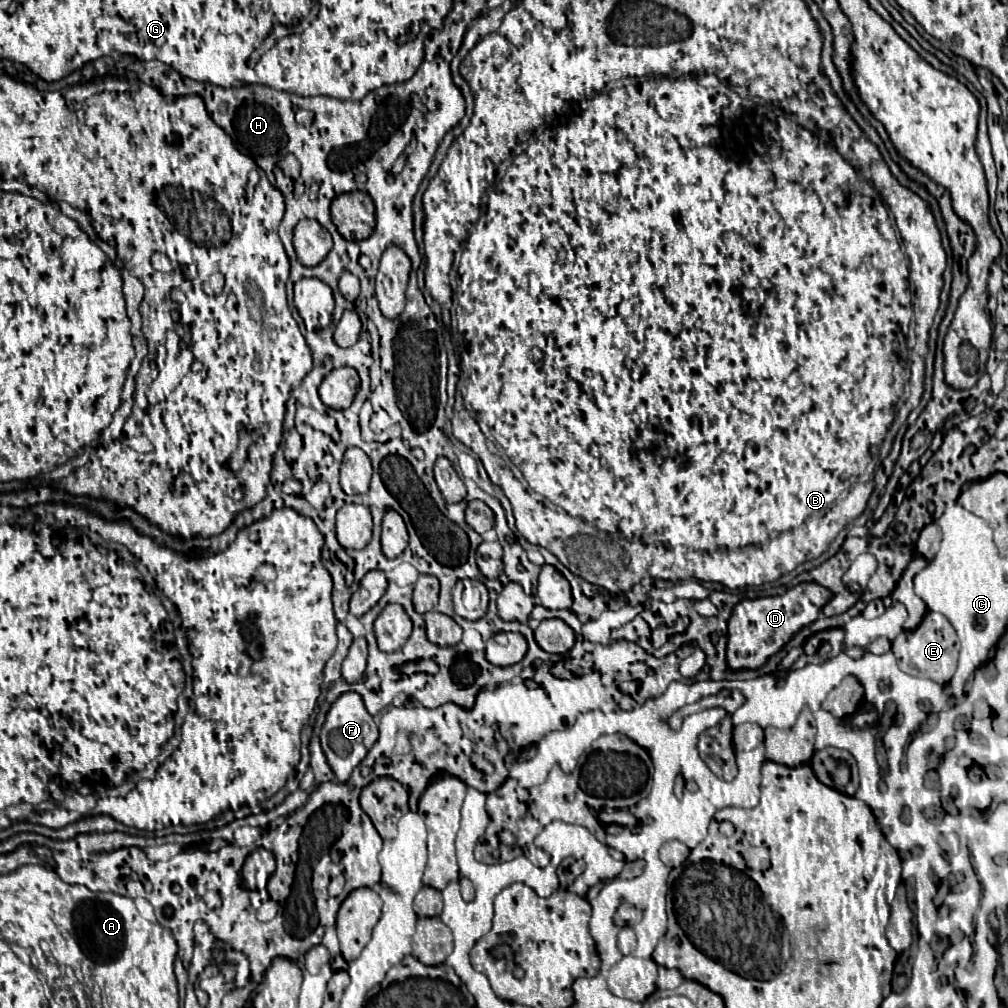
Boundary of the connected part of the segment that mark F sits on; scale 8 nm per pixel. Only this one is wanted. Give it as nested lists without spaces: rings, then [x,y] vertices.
[[[348,691],[342,693],[334,705],[330,707],[324,727],[322,727],[322,749],[328,757],[328,763],[332,767],[332,771],[336,773],[338,781],[346,781],[352,773],[352,769],[366,757],[366,753],[372,749],[372,745],[378,739],[378,725],[374,721],[374,717],[368,713],[362,697],[356,691]]]

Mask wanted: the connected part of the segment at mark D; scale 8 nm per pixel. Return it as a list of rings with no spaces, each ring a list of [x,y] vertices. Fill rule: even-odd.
[[[814,581],[800,583],[778,597],[744,599],[734,607],[728,621],[728,645],[726,659],[732,669],[760,669],[768,657],[778,653],[792,635],[818,619],[822,605],[830,599],[830,591]],[[770,639],[770,643],[766,641]]]

